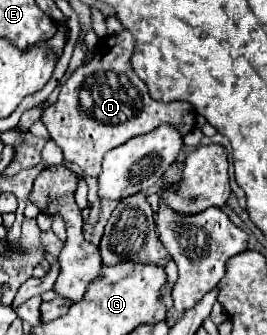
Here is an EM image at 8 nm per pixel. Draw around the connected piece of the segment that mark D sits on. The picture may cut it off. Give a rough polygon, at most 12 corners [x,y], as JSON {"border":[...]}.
{"border":[[102,38],[42,114],[64,160],[100,174],[108,150],[188,102],[156,102],[130,68],[134,38]]}

